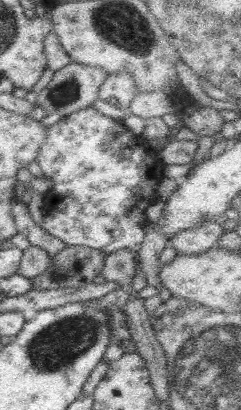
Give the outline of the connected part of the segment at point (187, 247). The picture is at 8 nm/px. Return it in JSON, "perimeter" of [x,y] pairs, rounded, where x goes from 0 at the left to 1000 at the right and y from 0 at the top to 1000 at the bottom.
{"perimeter":[[[863,541],[838,554],[751,563],[697,588],[739,620],[826,620],[896,602],[934,563],[917,549]]]}

